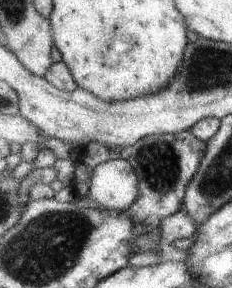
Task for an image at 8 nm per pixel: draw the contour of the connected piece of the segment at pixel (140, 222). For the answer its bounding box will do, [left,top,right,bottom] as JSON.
[74,129,209,252]

